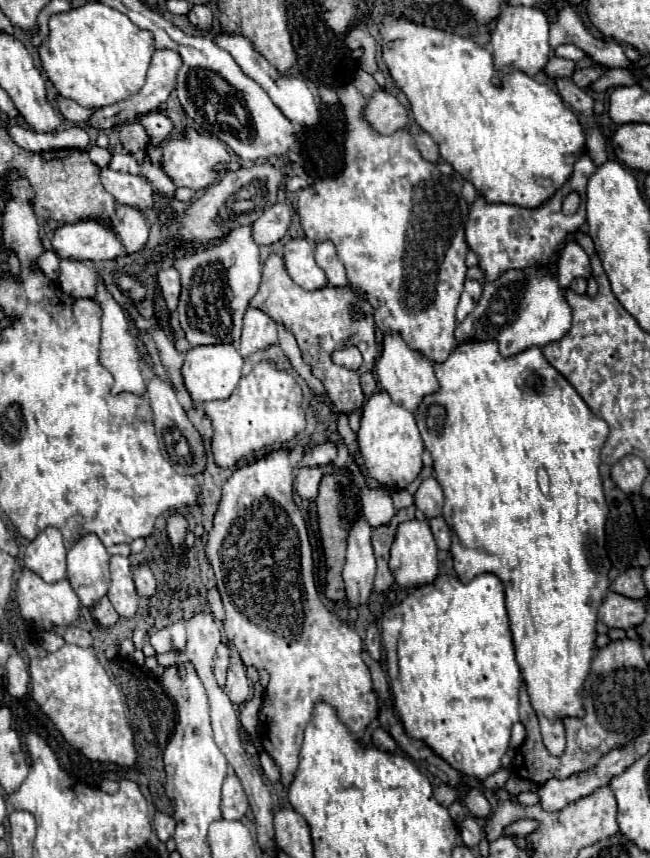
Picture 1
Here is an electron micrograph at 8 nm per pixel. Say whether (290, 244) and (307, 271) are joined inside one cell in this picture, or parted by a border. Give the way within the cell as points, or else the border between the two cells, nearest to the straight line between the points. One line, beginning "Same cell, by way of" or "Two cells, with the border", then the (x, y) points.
Same cell, by way of (301, 253)

